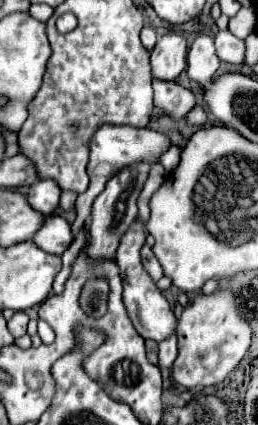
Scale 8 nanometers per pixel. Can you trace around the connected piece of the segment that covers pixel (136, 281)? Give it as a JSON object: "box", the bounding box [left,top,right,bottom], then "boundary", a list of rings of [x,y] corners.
{"box":[117,220,177,342],"boundary":[[[133,220],[133,224],[129,226],[129,232],[125,232],[125,236],[121,238],[121,244],[117,248],[117,264],[121,268],[121,276],[123,276],[123,296],[125,298],[135,298],[137,302],[137,320],[133,322],[137,326],[137,332],[143,338],[151,338],[155,342],[163,342],[169,336],[175,334],[177,330],[177,318],[169,306],[169,302],[165,300],[165,296],[159,292],[159,288],[155,286],[155,282],[151,280],[151,276],[145,272],[143,264],[141,264],[141,248],[145,244],[145,226],[141,224],[141,220]]]}

